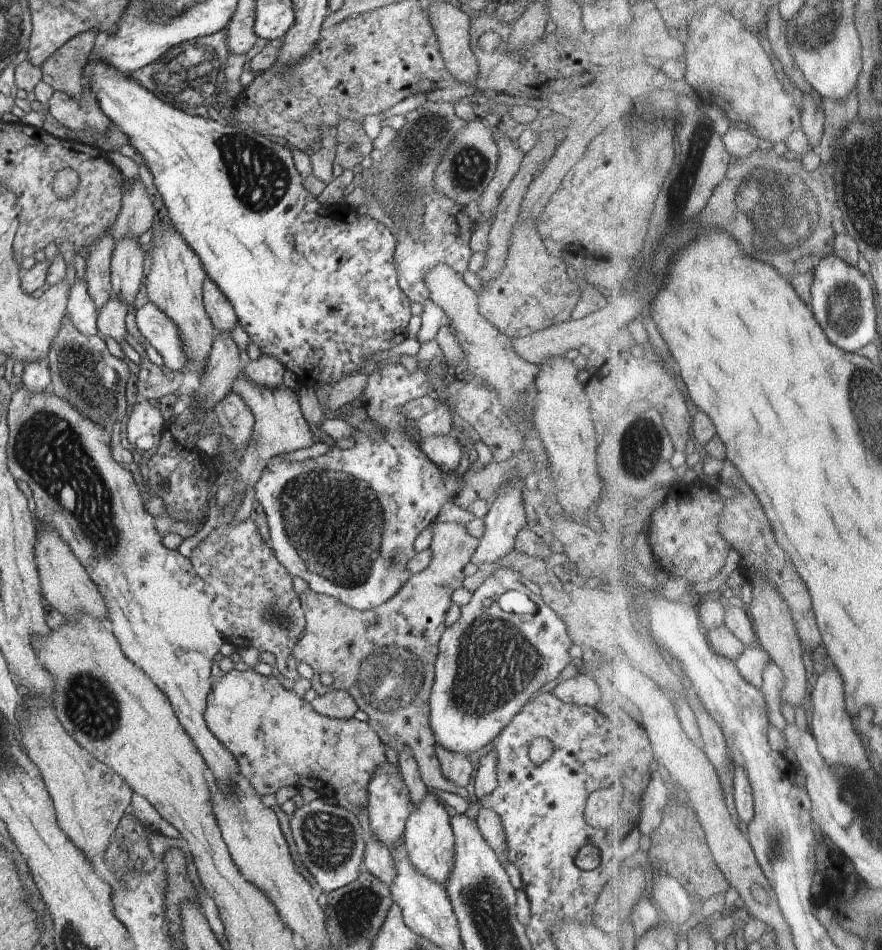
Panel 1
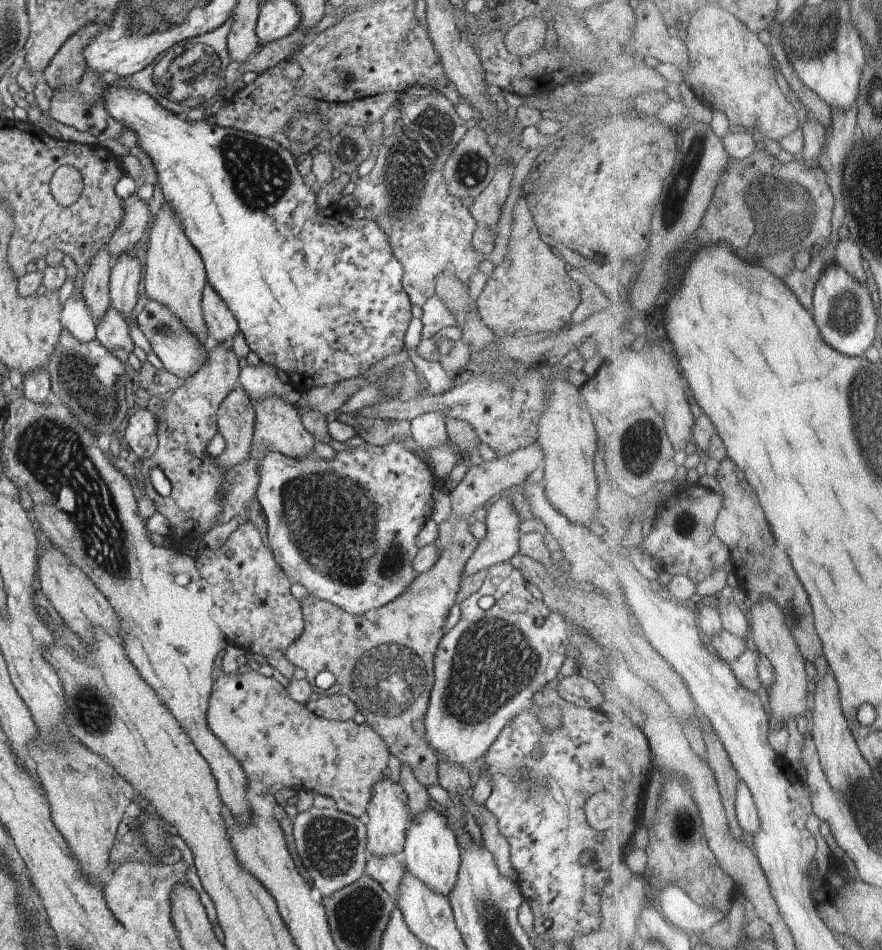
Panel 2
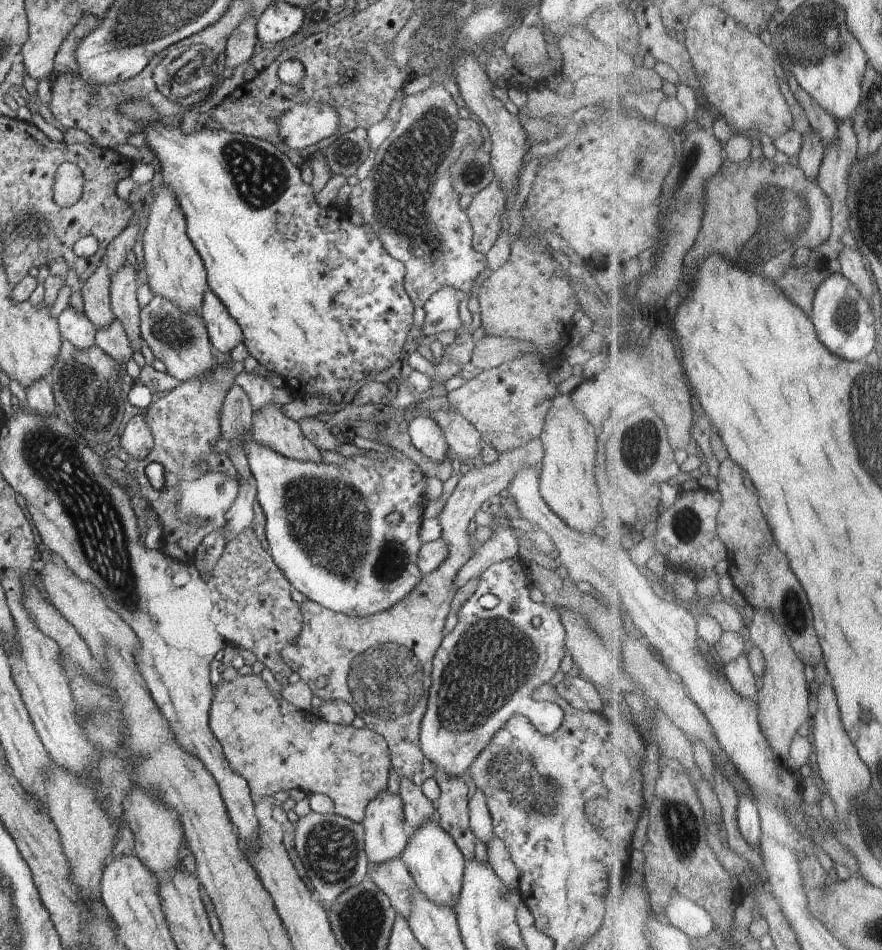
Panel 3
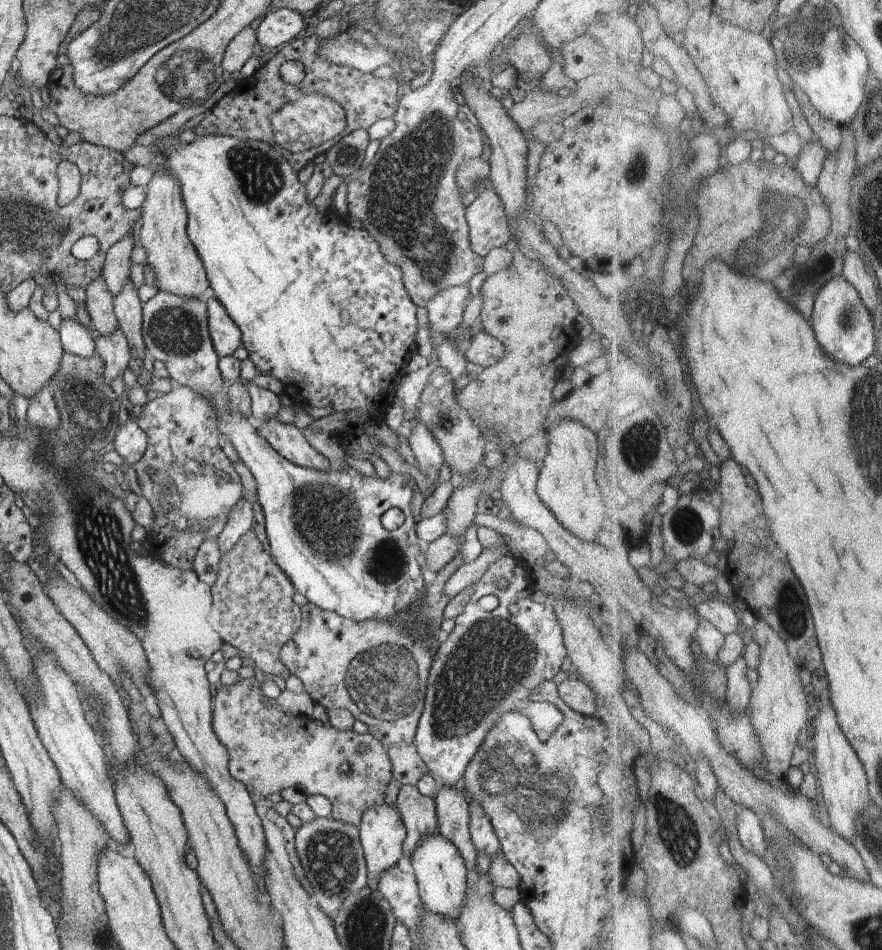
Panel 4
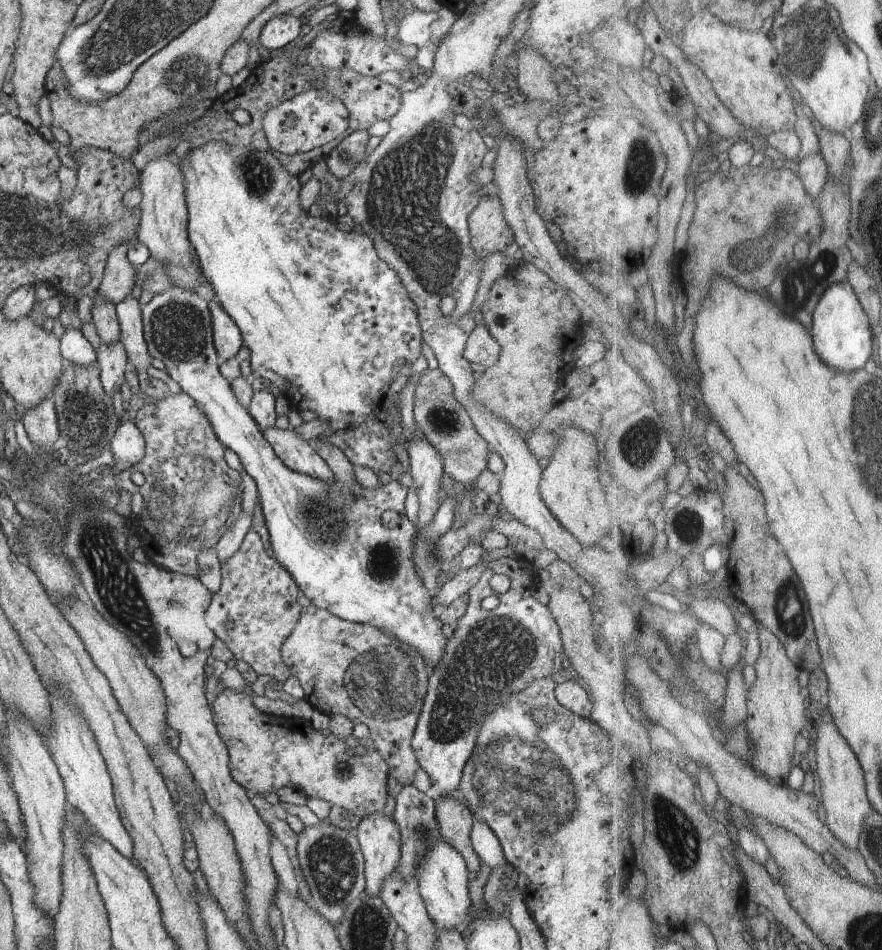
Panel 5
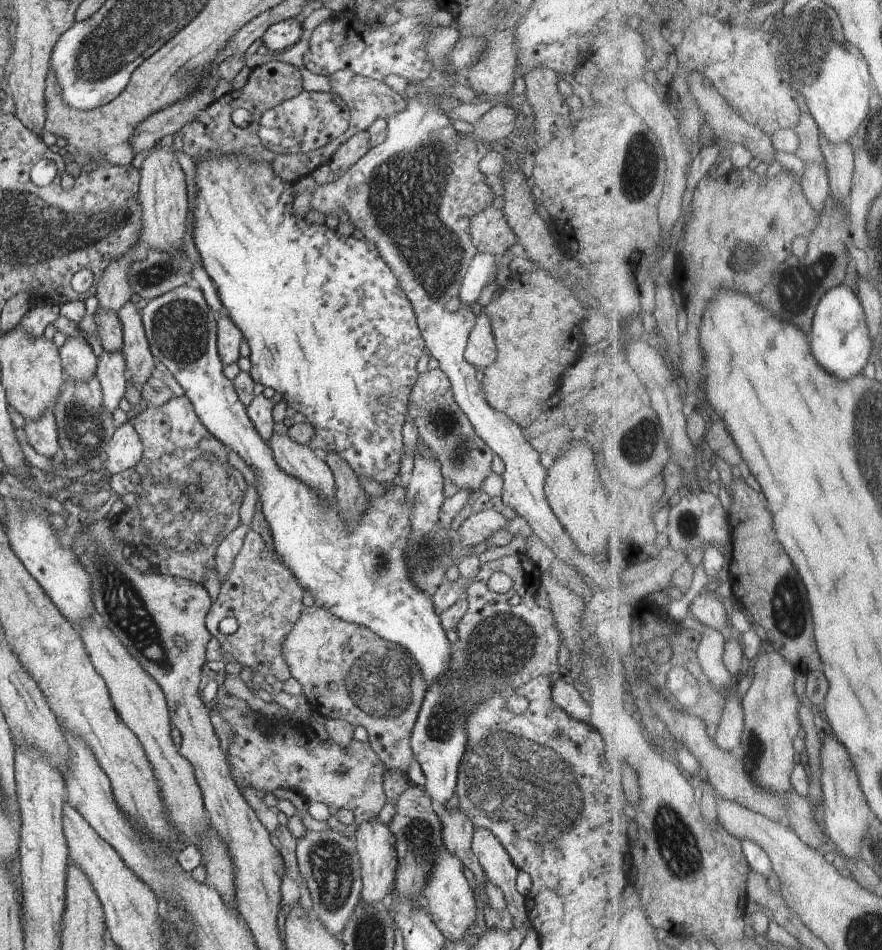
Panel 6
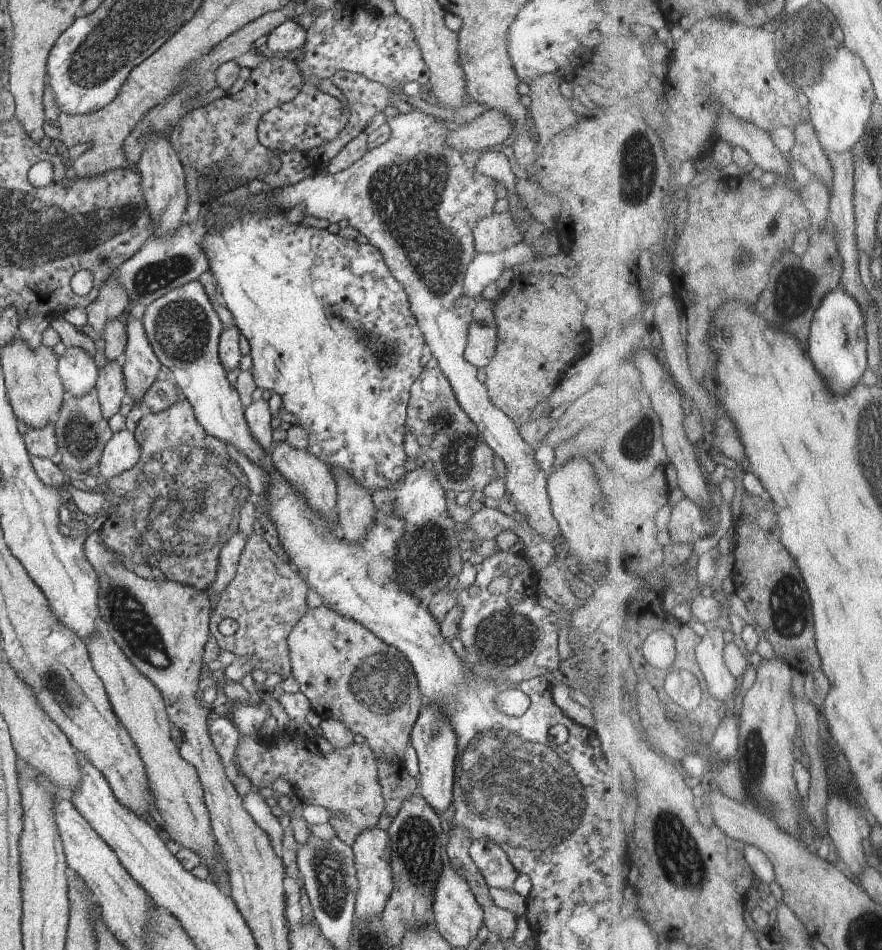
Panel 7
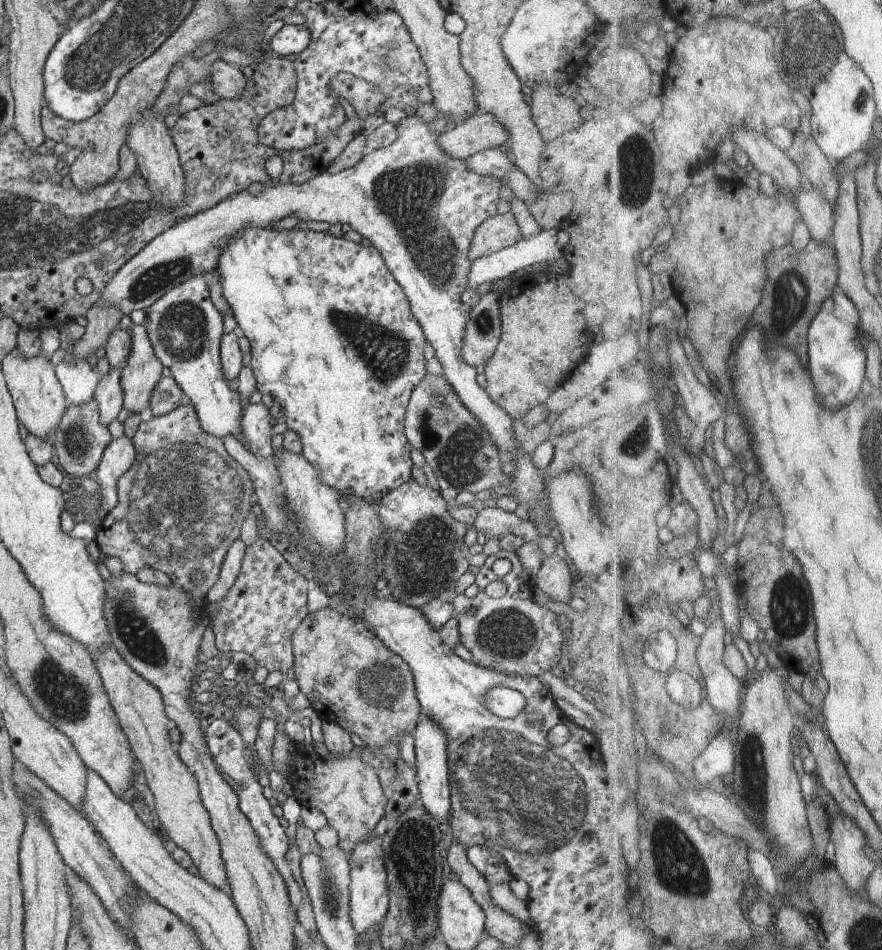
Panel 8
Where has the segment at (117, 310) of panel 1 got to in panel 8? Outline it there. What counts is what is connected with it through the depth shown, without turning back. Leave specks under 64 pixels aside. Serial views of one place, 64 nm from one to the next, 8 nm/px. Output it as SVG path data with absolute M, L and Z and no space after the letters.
M111 368L108 374L100 375L93 398L97 402L101 423L107 426L123 407L120 369Z

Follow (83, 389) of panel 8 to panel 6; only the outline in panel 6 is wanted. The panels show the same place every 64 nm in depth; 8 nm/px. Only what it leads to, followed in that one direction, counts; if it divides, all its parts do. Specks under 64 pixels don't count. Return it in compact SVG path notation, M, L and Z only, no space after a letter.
M82 337L67 338L59 348L65 378L70 381L85 381L97 370L97 357L92 347Z

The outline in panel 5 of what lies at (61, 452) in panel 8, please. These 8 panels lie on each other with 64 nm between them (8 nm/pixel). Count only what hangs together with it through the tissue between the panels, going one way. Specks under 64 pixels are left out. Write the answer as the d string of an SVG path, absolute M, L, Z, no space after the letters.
M97 360L88 367L64 363L64 371L53 388L52 399L55 402L60 432L68 436L68 448L74 454L98 457L108 450L115 430L120 426L111 396L102 386L100 373Z

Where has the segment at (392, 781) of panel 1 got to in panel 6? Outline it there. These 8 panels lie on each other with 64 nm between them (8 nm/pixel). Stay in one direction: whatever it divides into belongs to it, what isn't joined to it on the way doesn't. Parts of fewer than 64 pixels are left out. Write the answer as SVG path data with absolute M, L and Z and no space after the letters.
M376 818L361 822L354 834L354 839L360 857L363 880L360 901L363 903L386 902L388 894L392 892L395 884L395 870L397 867L396 837L389 824L382 823L379 818Z

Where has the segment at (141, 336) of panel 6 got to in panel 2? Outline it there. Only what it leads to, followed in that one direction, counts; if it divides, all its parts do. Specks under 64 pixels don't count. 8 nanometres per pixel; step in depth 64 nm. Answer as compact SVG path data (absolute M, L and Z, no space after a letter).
M128 251L122 252L113 262L109 276L109 295L111 305L120 311L125 319L130 316L139 298L142 268L136 255L129 256Z

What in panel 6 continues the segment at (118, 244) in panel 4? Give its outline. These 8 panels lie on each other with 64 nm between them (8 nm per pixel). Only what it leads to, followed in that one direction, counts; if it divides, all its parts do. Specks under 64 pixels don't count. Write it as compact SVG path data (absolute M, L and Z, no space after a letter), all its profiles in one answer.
M127 256L111 260L108 268L104 269L99 280L97 293L98 310L108 309L116 311L130 301L133 294L132 285L129 281L130 260Z

